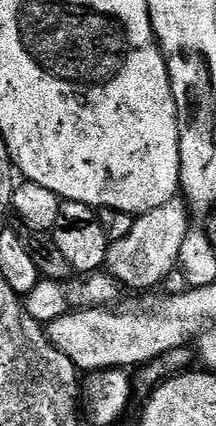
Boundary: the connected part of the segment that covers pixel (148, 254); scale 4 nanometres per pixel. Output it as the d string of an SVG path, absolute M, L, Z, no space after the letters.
M182 198L165 202L165 206L157 206L157 210L136 215L129 234L121 241L113 241L107 245L107 275L112 276L126 289L129 287L145 290L157 285L171 271L176 271L181 254L181 242L185 242L192 224L192 213L187 207L187 201Z

